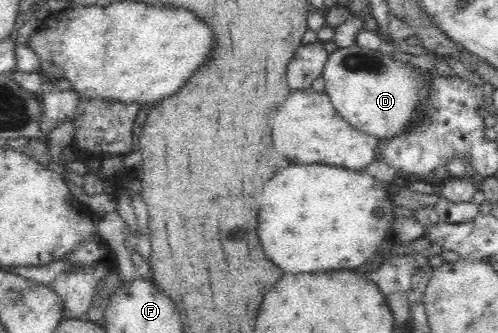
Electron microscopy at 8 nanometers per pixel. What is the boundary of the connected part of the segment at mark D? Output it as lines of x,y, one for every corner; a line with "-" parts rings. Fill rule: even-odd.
356,42
346,48
337,48
326,56
320,76
324,79
324,93
330,97
336,112
350,125
362,132
367,132
379,140
398,136
404,128
412,124
412,118
418,116
418,106
428,98
428,87
432,73
418,77
419,68
412,63
398,62
390,57
390,50
370,50
358,46

